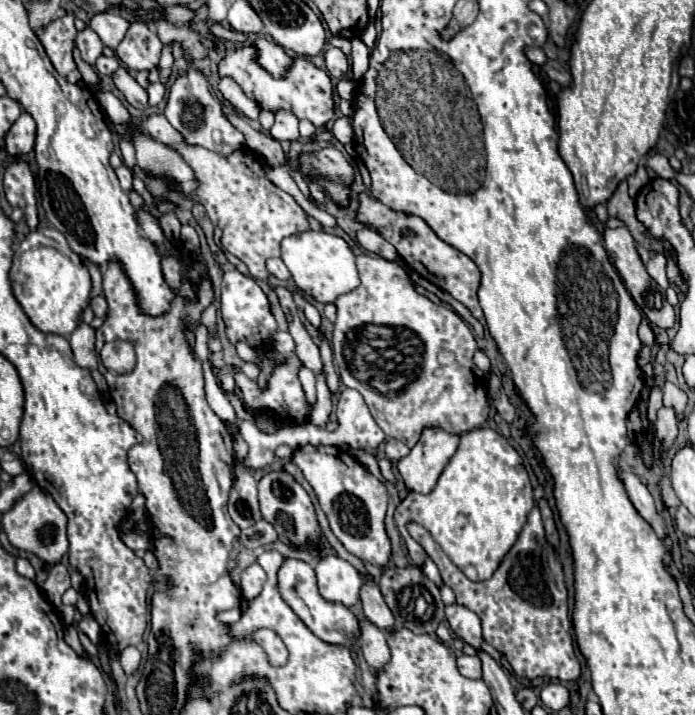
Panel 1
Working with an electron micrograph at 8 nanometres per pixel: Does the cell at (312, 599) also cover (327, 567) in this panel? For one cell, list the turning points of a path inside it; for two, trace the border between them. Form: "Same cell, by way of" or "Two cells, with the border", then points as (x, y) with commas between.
Two cells, with the border (315, 569), (315, 575), (317, 578), (317, 585), (320, 594), (322, 594), (322, 596), (326, 598), (327, 601), (341, 602), (344, 606), (349, 607)

